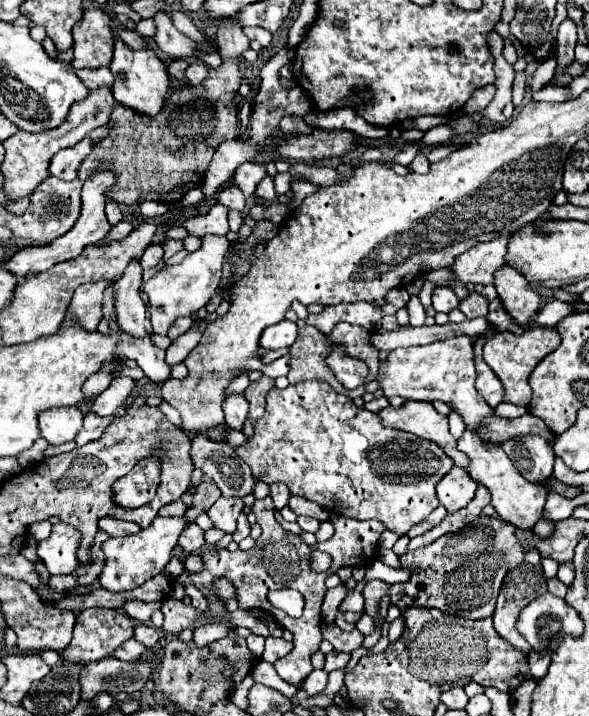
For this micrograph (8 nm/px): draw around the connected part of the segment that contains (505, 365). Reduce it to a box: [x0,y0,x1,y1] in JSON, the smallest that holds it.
[483,326,561,406]

